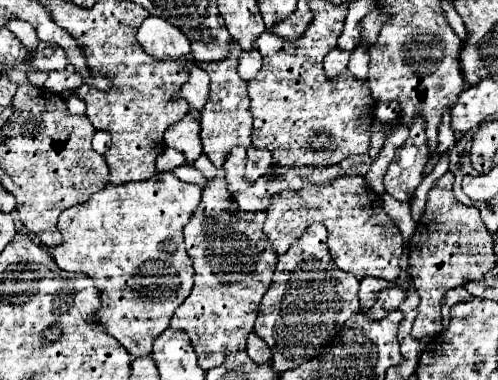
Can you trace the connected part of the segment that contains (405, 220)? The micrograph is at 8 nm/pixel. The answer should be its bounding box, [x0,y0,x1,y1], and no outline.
[380,192,416,242]

